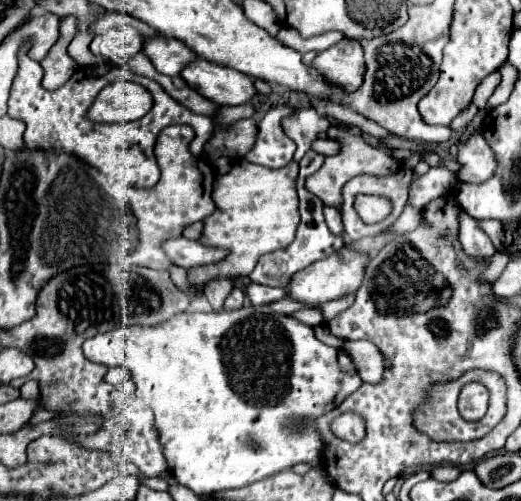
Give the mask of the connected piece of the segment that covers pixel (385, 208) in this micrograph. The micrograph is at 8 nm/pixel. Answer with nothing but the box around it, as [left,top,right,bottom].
[367,196,391,224]

